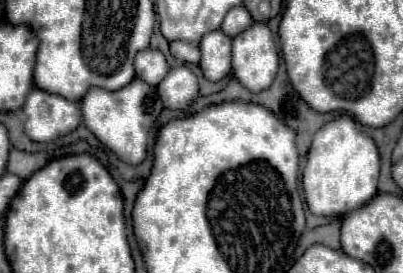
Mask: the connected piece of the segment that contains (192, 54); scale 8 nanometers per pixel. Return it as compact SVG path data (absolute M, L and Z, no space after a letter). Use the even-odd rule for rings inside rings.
M172 41L172 43L170 43L170 53L172 53L176 59L184 61L184 63L194 63L194 65L200 63L200 49L194 47L192 43Z

